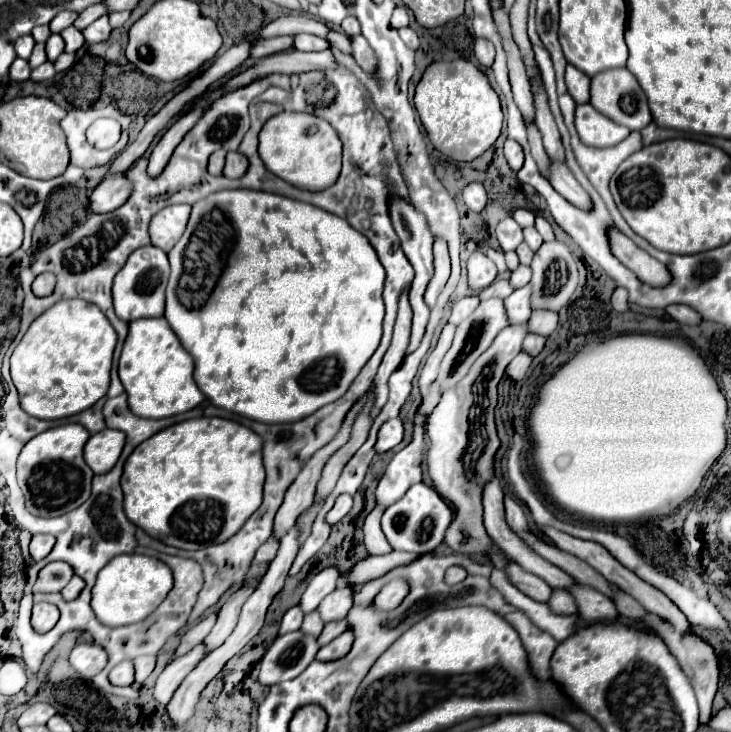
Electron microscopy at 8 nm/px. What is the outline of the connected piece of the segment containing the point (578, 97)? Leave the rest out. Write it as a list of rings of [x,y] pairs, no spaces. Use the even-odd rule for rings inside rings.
[[[566,66],[566,88],[570,92],[570,96],[578,102],[584,104],[590,100],[590,78],[582,72],[576,70],[576,66]]]

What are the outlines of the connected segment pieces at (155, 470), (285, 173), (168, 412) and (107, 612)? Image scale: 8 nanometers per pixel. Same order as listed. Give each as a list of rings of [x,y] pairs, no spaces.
[[[192,418],[192,420],[184,420],[178,422],[170,428],[164,428],[160,434],[154,434],[152,438],[148,438],[148,442],[142,442],[126,460],[124,464],[124,474],[122,474],[122,490],[124,490],[124,512],[128,516],[130,522],[134,522],[138,528],[142,528],[146,534],[150,534],[152,538],[174,546],[174,548],[182,548],[182,550],[200,550],[200,548],[208,548],[210,544],[220,544],[228,538],[232,538],[242,526],[244,522],[250,518],[252,512],[258,510],[258,506],[262,504],[262,486],[266,480],[266,472],[264,472],[264,464],[262,464],[262,438],[246,428],[240,422],[234,420],[226,420],[226,418]]]
[[[280,112],[260,130],[260,158],[268,170],[286,182],[306,188],[324,190],[332,186],[342,168],[342,142],[336,130],[320,116],[306,112]]]
[[[142,318],[130,322],[130,332],[122,348],[118,374],[128,394],[130,410],[142,418],[176,416],[200,406],[206,400],[192,376],[192,356],[182,348],[180,340],[164,318]]]
[[[140,554],[116,556],[98,572],[96,586],[92,588],[92,610],[102,624],[108,626],[134,624],[152,614],[160,606],[160,602],[164,602],[170,590],[172,572],[158,558]]]

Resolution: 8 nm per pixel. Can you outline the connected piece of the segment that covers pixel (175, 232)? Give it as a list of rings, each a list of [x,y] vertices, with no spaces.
[[[176,204],[162,208],[150,222],[150,240],[154,246],[162,248],[164,252],[170,252],[172,246],[180,240],[180,236],[186,230],[190,216],[188,204]]]

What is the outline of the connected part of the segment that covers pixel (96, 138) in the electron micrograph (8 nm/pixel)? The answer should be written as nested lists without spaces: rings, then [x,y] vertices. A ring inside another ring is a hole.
[[[100,118],[86,130],[86,138],[100,150],[112,148],[120,140],[120,124],[112,118]]]

